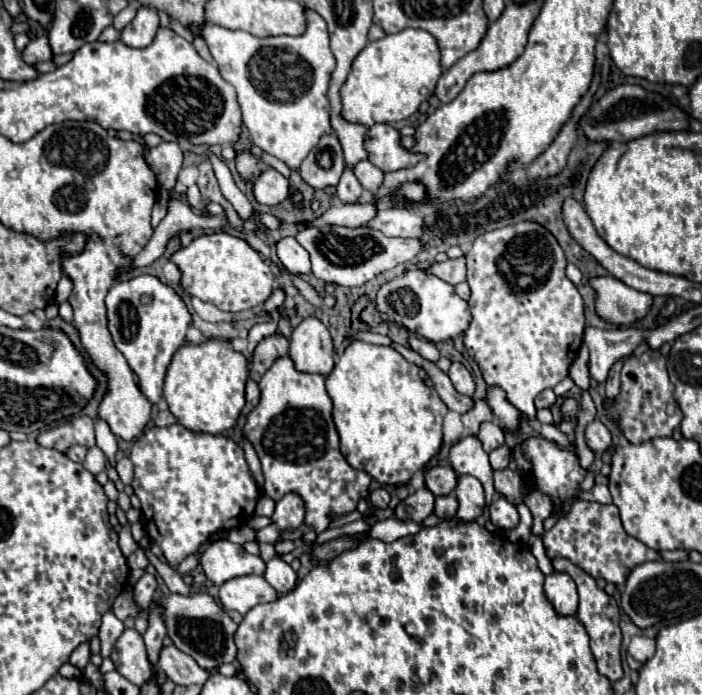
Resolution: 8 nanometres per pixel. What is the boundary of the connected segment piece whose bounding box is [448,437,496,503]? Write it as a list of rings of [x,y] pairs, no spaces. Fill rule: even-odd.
[[[464,437],[450,449],[450,465],[458,475],[474,475],[486,491],[486,501],[492,503],[496,499],[496,489],[492,481],[492,465],[488,453],[482,449],[478,437]]]

